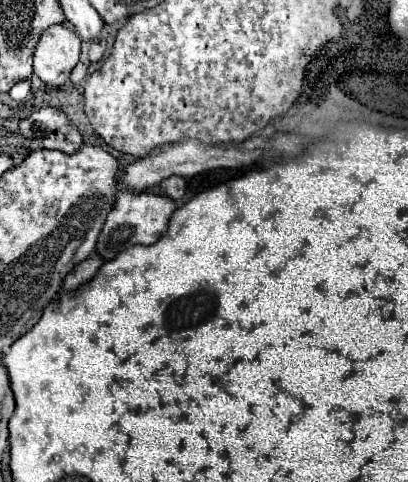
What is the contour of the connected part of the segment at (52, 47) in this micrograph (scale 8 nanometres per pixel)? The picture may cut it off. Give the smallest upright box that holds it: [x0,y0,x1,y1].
[34,25,80,87]

